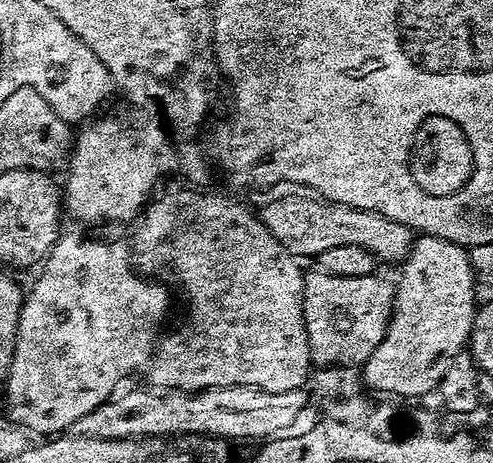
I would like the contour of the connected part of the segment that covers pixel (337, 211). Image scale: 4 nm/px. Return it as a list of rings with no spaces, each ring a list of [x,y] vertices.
[[[297,194],[301,196],[281,196],[278,200],[273,200],[270,204],[265,204],[259,208],[259,219],[279,238],[279,242],[285,250],[298,258],[312,258],[318,256],[323,250],[331,246],[361,246],[367,250],[378,261],[385,264],[393,264],[404,261],[409,255],[409,248],[414,242],[415,233],[412,228],[403,226],[403,222],[395,222],[378,212],[368,212],[362,208],[352,208],[346,204],[334,204],[332,200],[322,200],[313,194]]]

